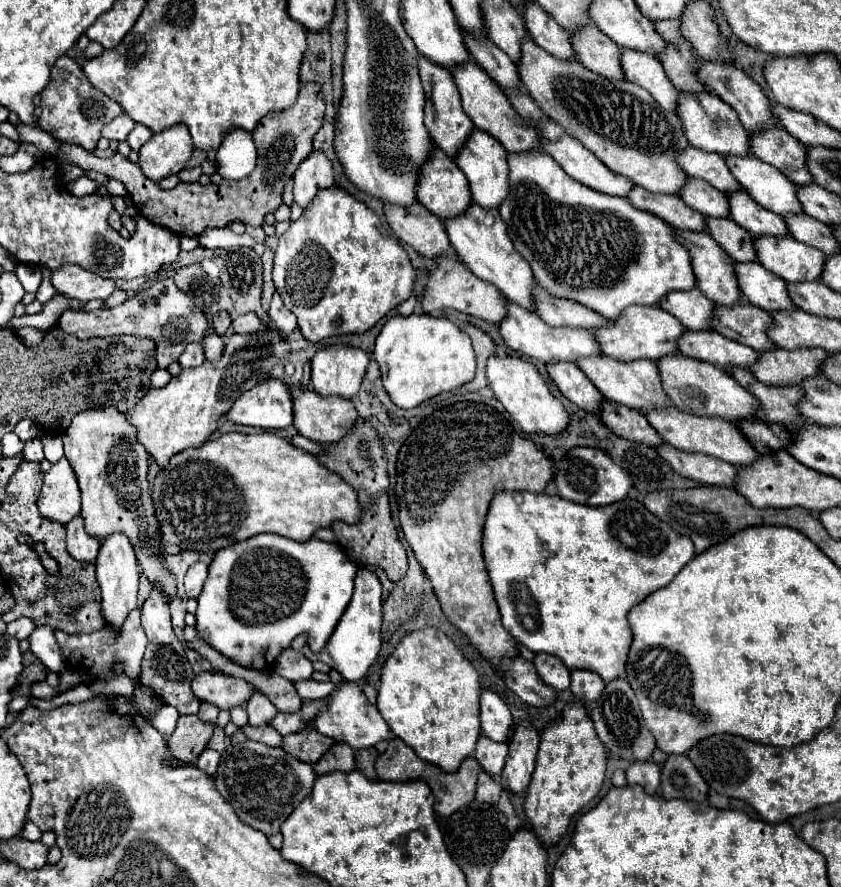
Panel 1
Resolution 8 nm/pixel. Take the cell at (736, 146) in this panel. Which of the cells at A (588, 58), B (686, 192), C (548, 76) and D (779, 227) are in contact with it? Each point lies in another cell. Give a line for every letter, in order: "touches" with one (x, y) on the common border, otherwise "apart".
A: apart
B: apart
C: touches (681, 127)
D: apart

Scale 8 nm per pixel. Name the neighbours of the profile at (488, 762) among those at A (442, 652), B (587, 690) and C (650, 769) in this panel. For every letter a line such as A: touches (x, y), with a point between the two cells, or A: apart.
A: touches (476, 744)
B: apart
C: apart

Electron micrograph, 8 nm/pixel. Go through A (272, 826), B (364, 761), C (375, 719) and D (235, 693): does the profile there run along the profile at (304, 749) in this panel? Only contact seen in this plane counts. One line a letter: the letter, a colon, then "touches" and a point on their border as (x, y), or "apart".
A: touches (295, 757)
B: apart
C: touches (325, 734)
D: apart

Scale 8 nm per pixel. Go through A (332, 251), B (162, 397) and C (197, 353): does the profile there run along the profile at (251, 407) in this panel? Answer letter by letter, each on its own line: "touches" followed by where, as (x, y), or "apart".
A: apart
B: touches (242, 394)
C: apart

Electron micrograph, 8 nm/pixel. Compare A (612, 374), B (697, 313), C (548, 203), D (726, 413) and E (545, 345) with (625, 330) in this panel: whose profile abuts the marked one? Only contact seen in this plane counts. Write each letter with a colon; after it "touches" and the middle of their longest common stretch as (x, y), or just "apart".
A: touches (627, 360)
B: touches (672, 315)
C: touches (633, 305)
D: touches (666, 354)
E: touches (596, 341)

